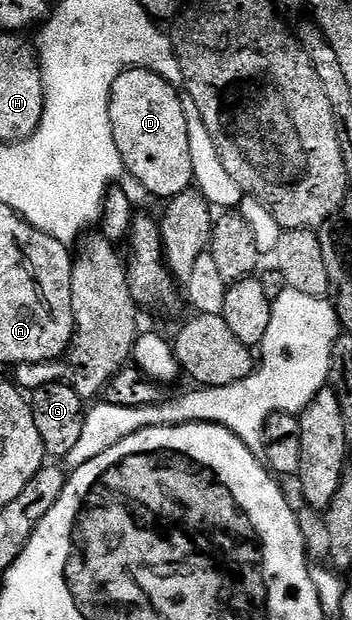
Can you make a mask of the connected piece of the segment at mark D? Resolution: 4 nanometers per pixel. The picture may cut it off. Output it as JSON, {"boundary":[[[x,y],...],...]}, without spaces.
{"boundary":[[[128,67],[120,71],[109,88],[107,96],[108,121],[112,125],[112,137],[116,142],[117,153],[124,163],[126,174],[140,182],[151,197],[170,201],[195,182],[193,161],[189,157],[189,137],[187,136],[187,113],[184,100],[179,100],[180,92],[176,84],[165,81],[157,73],[143,67]]]}

